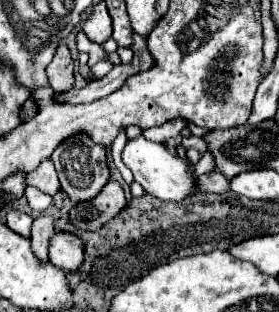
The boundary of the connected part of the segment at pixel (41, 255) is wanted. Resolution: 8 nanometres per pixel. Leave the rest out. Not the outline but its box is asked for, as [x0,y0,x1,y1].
[30,215,54,265]

